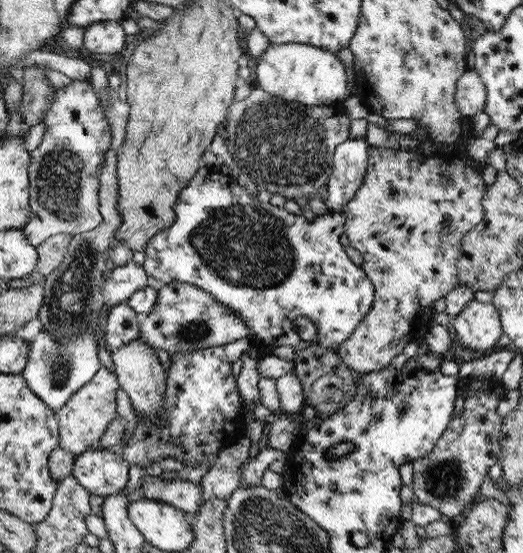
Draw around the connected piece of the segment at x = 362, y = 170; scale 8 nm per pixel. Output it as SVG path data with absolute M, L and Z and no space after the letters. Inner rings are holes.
M351 138L341 143L335 150L331 174L328 178L326 206L330 213L342 213L344 206L356 195L356 191L364 184L368 170L370 145L365 138Z

